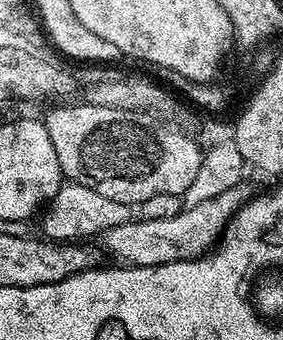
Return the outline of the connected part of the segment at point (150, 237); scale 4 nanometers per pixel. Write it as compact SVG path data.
M245 184L228 188L201 204L185 206L178 214L164 220L143 220L138 217L119 228L111 228L100 235L99 242L106 255L114 254L116 261L130 266L158 266L199 258L209 253L229 226L238 210L249 201L251 191Z

